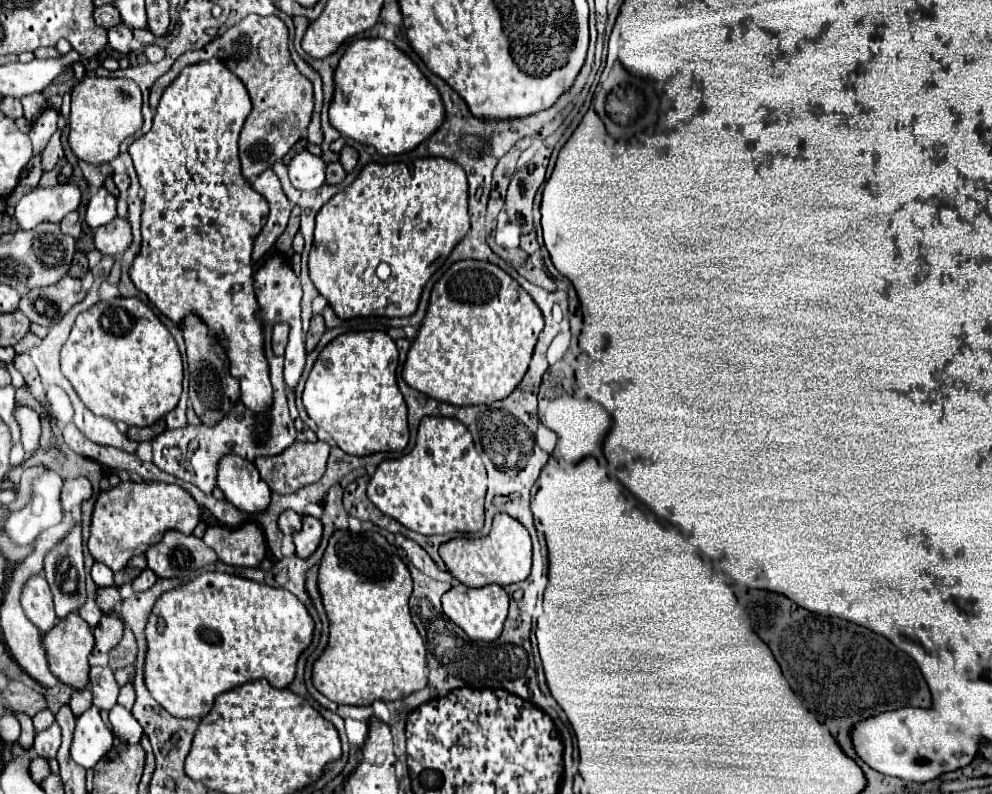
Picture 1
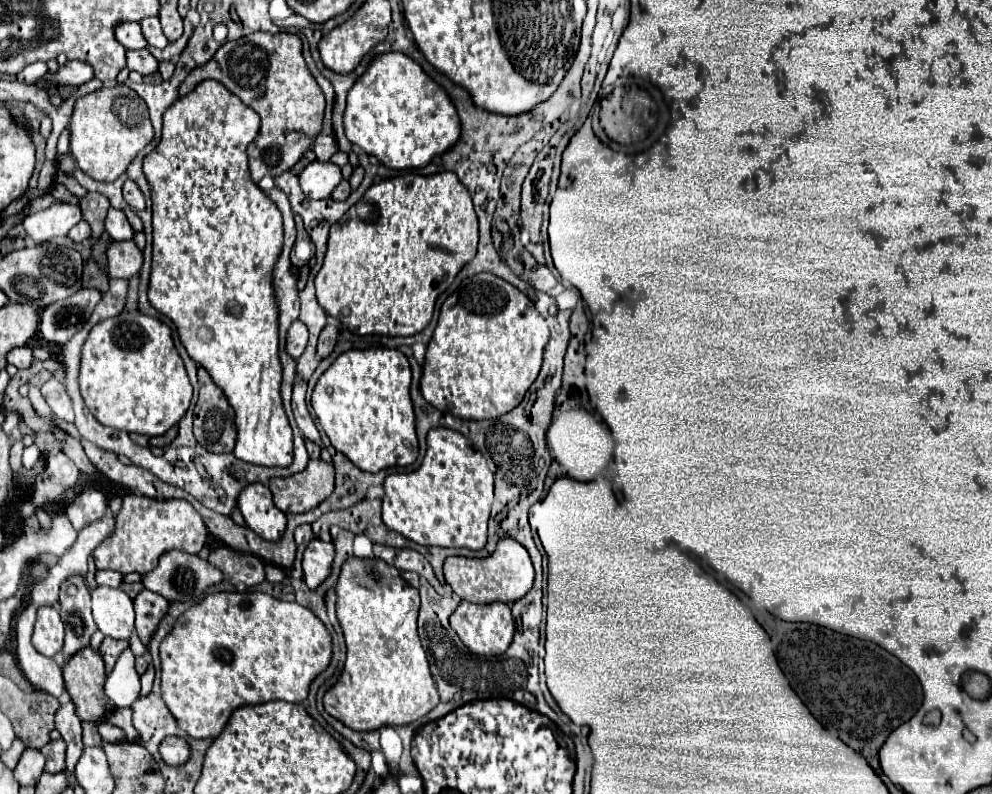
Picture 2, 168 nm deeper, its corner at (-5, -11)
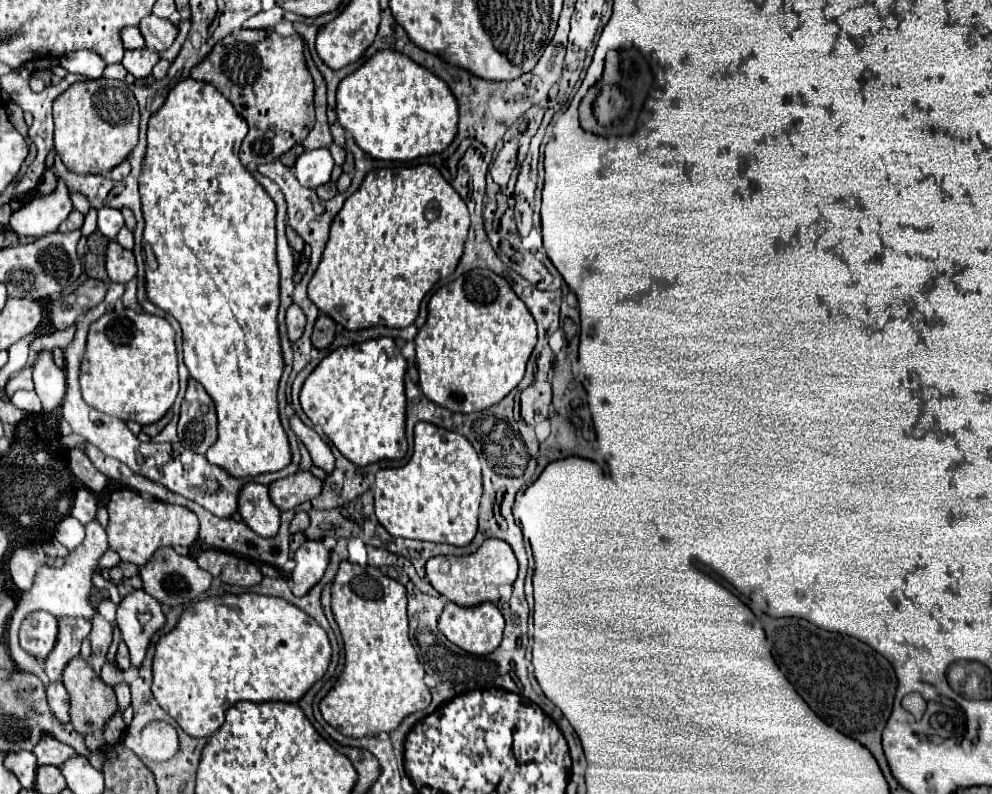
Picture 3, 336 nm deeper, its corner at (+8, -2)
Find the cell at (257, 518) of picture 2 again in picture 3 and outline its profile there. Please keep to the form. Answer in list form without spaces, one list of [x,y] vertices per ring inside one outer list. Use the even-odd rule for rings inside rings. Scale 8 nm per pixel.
[[[246,484],[242,488],[240,496],[240,508],[242,520],[264,538],[270,538],[280,528],[280,510],[274,506],[274,502],[268,496],[268,488],[260,484]]]

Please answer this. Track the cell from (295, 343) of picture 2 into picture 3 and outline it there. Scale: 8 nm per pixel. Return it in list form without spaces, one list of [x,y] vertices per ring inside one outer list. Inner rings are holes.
[[[292,304],[286,312],[286,324],[288,324],[288,336],[292,342],[296,342],[306,326],[306,316],[302,312],[302,308],[298,308],[298,304]]]

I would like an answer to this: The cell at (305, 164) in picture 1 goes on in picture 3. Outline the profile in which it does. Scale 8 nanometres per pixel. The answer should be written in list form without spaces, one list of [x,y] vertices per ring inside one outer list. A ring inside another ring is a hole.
[[[328,148],[318,150],[306,150],[294,164],[294,174],[298,182],[306,188],[318,188],[330,180],[334,168],[334,160],[328,152]]]

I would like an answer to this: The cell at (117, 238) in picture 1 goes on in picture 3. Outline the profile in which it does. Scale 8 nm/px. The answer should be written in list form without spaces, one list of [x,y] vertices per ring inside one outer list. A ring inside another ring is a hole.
[[[110,242],[106,252],[106,270],[112,282],[120,282],[120,284],[130,282],[136,276],[134,254],[122,248],[118,242]]]

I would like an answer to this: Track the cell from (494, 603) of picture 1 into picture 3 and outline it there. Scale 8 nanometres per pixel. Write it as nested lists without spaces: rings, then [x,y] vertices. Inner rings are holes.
[[[448,602],[444,606],[440,620],[438,620],[438,628],[452,644],[462,648],[464,652],[484,656],[484,654],[494,652],[500,646],[502,630],[504,630],[504,618],[502,618],[500,610],[496,608],[496,604],[492,604],[492,602],[484,602],[484,604],[474,606],[474,608],[462,608],[462,606]]]

